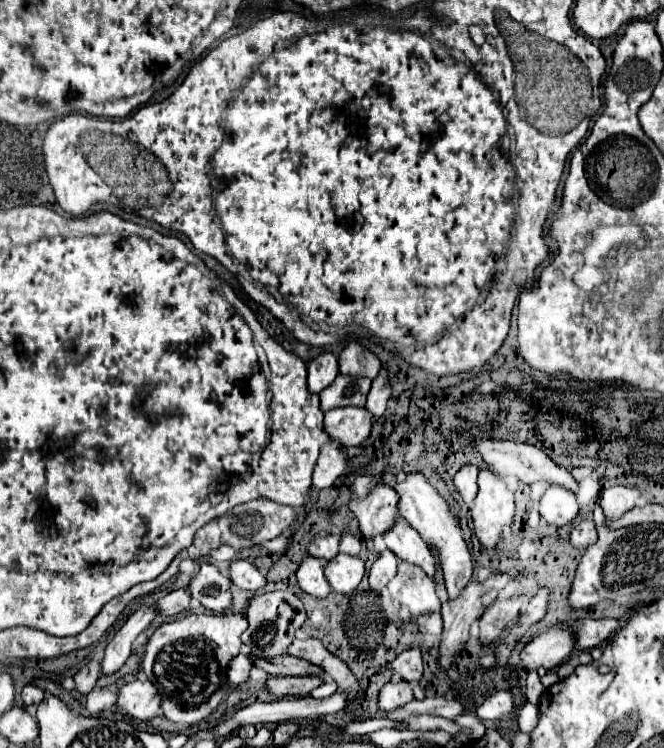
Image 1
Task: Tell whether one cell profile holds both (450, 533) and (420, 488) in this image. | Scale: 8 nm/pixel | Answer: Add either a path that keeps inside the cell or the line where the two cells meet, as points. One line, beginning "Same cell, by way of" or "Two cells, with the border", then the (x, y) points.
Same cell, by way of (429, 513)

